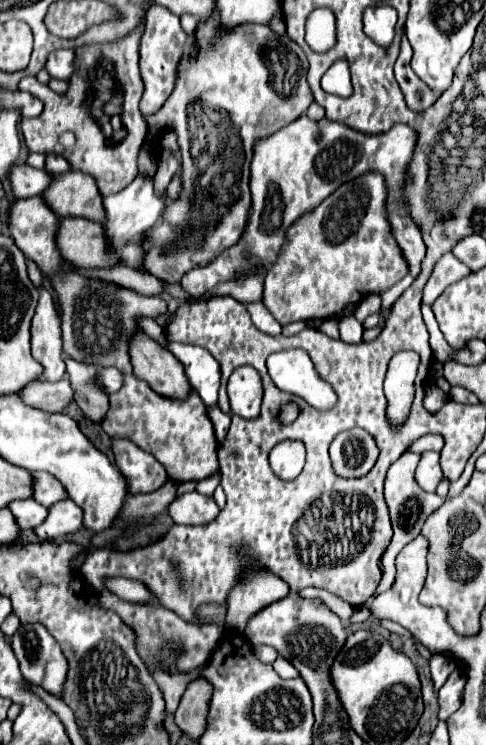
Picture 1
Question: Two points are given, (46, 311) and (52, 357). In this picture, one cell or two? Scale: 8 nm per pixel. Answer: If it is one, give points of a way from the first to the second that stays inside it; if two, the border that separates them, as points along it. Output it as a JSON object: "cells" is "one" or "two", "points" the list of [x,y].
{"cells":"one","points":[[47,334]]}

